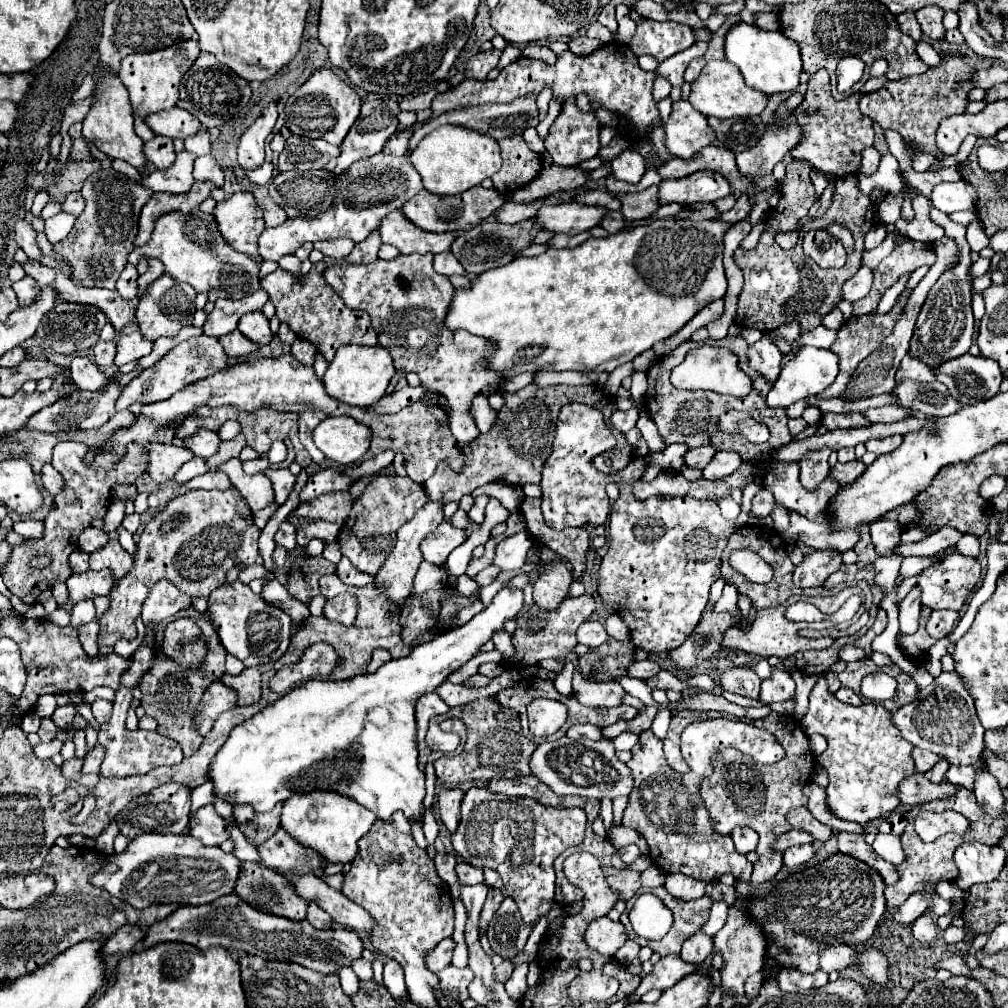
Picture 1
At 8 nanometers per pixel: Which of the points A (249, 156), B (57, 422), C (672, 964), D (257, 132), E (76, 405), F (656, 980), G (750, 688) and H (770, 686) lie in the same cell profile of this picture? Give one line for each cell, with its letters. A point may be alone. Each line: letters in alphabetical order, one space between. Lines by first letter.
A D
B E
C F
G
H

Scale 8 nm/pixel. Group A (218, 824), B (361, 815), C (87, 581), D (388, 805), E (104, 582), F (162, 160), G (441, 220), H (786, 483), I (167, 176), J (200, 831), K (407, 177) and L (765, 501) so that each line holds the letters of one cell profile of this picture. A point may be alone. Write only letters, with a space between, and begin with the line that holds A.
A J
B
C E
D
F
G
H
I
K
L

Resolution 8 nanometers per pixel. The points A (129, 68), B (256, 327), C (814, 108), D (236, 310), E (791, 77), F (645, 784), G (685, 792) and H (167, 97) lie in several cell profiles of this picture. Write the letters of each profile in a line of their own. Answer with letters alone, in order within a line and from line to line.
A H
B
C
D
E
F G

